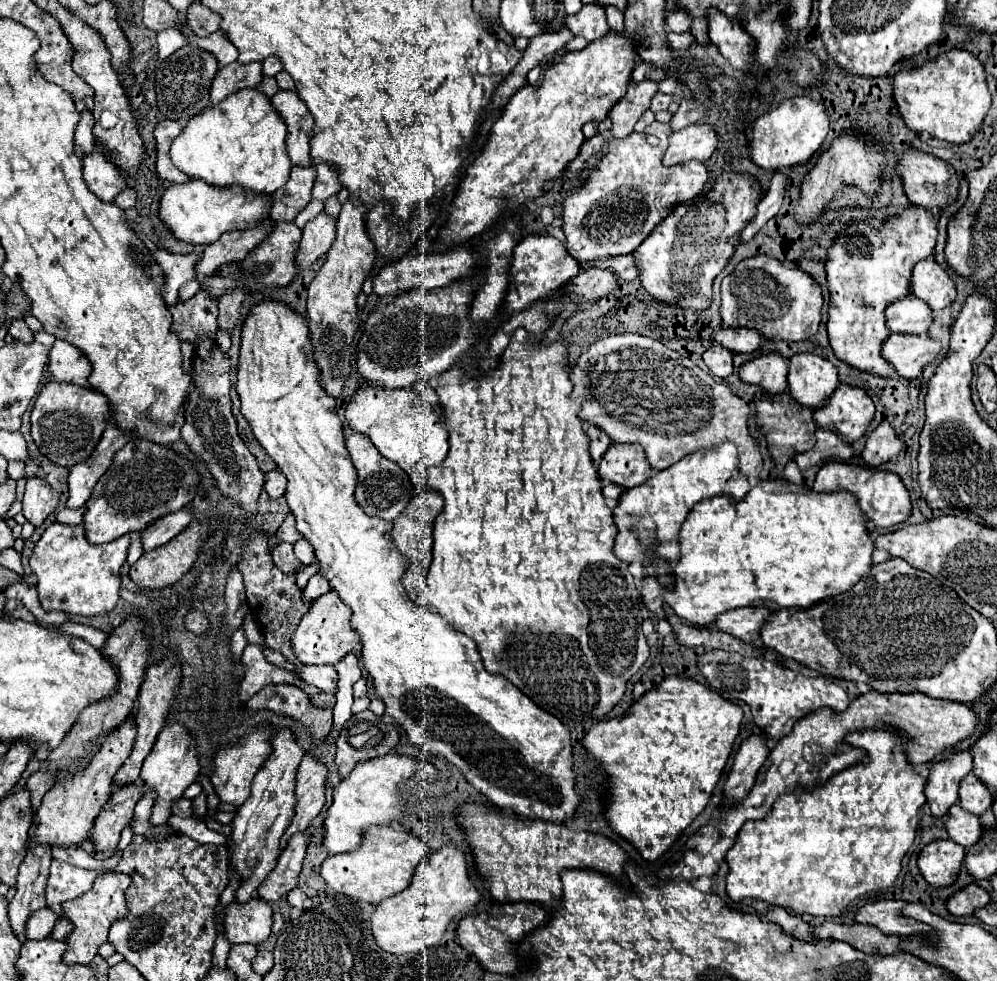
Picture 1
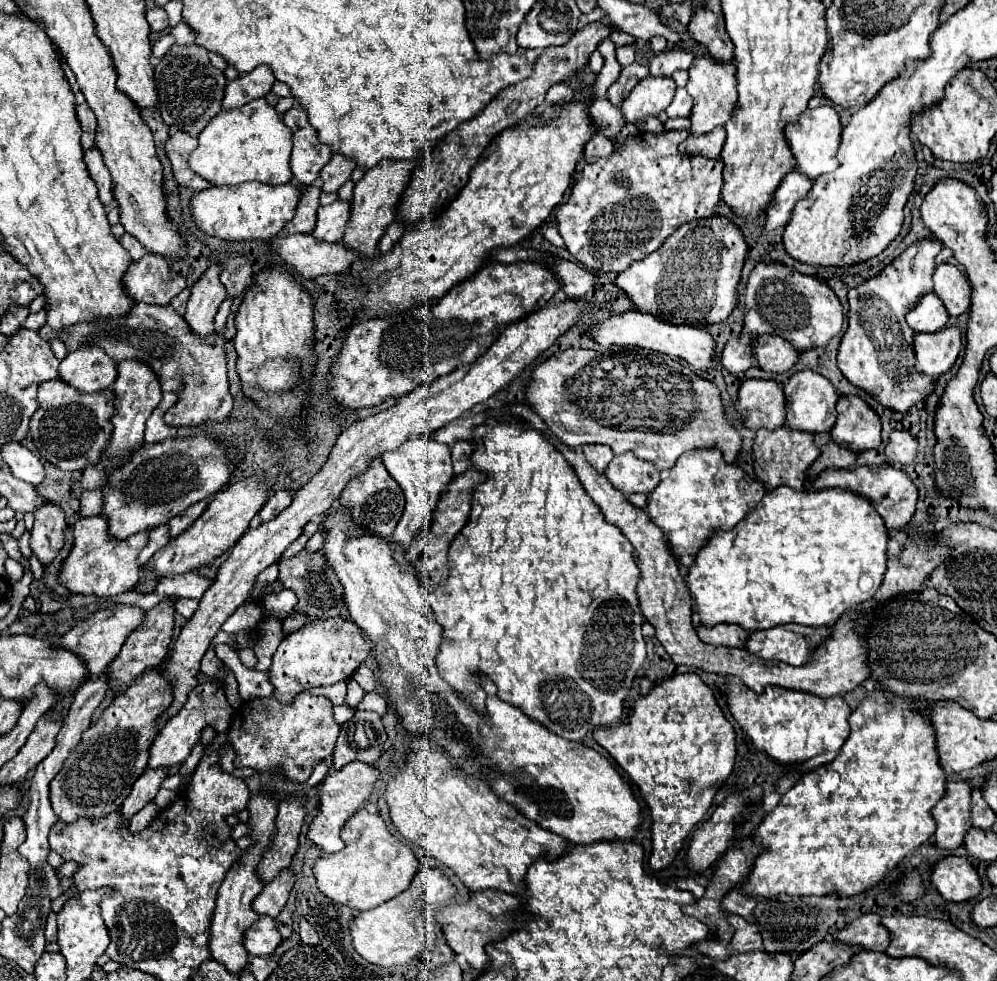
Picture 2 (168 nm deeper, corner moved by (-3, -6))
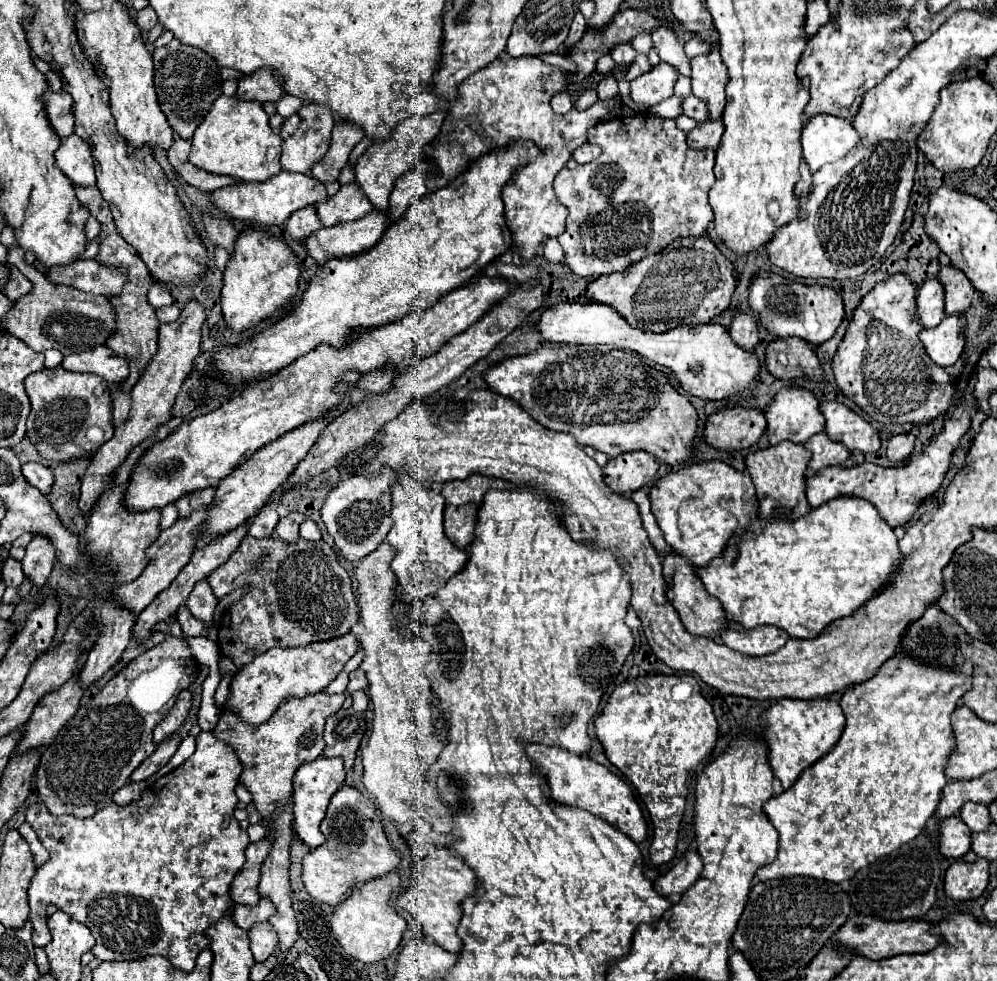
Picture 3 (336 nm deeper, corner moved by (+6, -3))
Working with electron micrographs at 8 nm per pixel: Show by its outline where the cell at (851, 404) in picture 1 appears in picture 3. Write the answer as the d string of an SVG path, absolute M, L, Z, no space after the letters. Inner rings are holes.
M830 400L820 406L826 418L826 434L830 440L844 444L848 450L860 452L876 452L880 448L878 430L872 428L862 416L852 412L846 404Z

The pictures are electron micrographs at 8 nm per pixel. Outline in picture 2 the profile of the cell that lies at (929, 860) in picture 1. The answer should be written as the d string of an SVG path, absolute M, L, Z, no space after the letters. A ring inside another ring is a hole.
M947 857L933 867L931 883L947 901L969 901L981 893L975 867L963 857Z

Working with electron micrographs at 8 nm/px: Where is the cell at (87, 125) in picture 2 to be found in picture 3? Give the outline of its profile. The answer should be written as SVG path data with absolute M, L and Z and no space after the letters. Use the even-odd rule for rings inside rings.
M60 90L60 92L46 92L44 96L46 114L52 124L52 128L58 132L60 138L74 134L74 112L72 112L72 98Z

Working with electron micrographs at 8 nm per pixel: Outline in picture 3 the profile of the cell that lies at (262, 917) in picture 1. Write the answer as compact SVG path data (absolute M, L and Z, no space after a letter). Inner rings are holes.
M270 922L254 924L248 930L248 938L250 938L250 950L252 950L256 962L266 960L278 946L278 936L276 936L274 928L270 926Z

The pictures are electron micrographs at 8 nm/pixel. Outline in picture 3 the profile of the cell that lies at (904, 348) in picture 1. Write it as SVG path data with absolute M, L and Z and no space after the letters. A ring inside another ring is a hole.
M946 316L936 328L922 330L920 340L930 360L942 368L954 366L964 350L964 326L962 316Z

